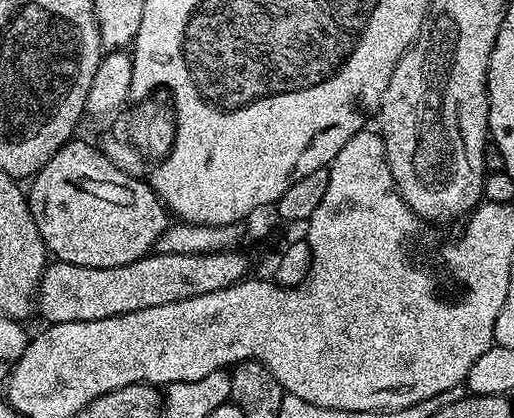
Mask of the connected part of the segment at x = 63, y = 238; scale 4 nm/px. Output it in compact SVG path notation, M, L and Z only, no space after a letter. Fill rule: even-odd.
M71 140L66 142L57 152L52 155L39 168L37 174L34 175L32 181L28 186L28 201L30 204L30 211L32 212L32 220L36 220L36 228L40 232L40 236L44 240L47 251L57 261L67 262L68 264L80 264L88 268L116 268L117 266L127 266L136 260L145 258L147 254L151 253L157 247L160 236L165 233L172 225L171 215L168 213L165 205L158 198L158 194L150 185L149 181L142 178L130 178L124 172L120 172L120 168L116 168L116 164L112 164L112 160L108 160L108 156L102 154L101 149L97 145L89 146L86 142L78 142L79 140Z

